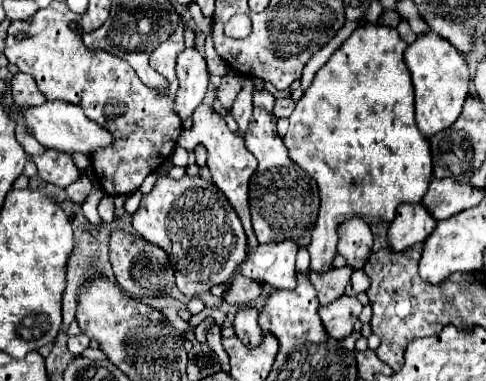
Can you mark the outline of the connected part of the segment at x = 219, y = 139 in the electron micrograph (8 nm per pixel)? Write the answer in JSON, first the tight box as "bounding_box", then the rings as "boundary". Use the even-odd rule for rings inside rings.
{"bounding_box":[178,105,258,249],"boundary":[[[200,105],[196,109],[196,113],[192,113],[192,129],[190,131],[182,131],[182,135],[178,137],[178,145],[186,147],[186,145],[198,145],[202,143],[208,149],[208,167],[212,173],[212,181],[214,185],[218,185],[218,189],[228,197],[230,205],[234,207],[234,211],[238,213],[242,225],[244,225],[244,233],[248,237],[248,249],[254,249],[258,245],[252,223],[250,223],[250,209],[248,209],[248,183],[252,173],[256,171],[256,157],[246,149],[244,139],[238,133],[232,133],[226,125],[226,121],[214,111],[214,107],[208,105]]]}

